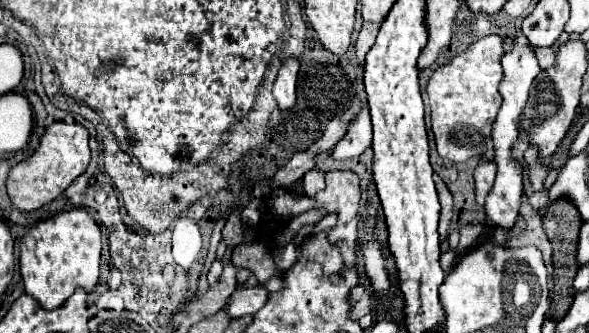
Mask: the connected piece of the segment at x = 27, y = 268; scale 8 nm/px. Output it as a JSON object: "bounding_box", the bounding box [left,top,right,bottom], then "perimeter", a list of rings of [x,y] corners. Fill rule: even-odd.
{"bounding_box":[21,209,101,307],"perimeter":[[[85,209],[61,211],[45,221],[39,221],[31,227],[29,237],[35,239],[35,249],[29,251],[25,243],[21,243],[21,277],[25,293],[31,295],[41,307],[61,307],[77,287],[85,289],[87,293],[95,289],[101,263],[101,231]]]}

